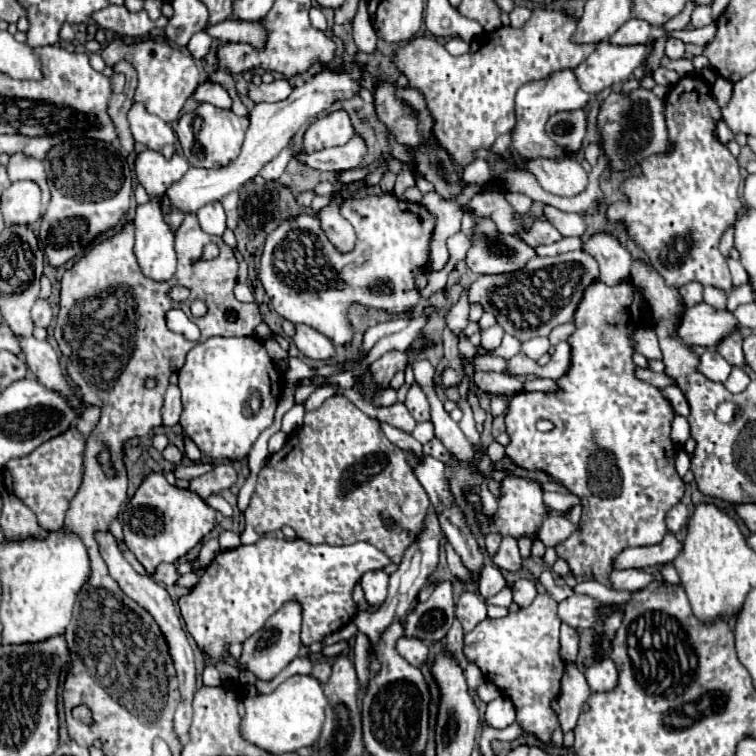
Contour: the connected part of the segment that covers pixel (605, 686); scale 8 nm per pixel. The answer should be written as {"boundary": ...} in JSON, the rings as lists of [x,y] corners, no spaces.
{"boundary":[[[603,657],[601,661],[595,661],[585,671],[585,679],[587,679],[587,685],[589,685],[591,693],[611,691],[617,685],[617,681],[619,681],[617,667],[615,667],[613,659],[611,657]]]}

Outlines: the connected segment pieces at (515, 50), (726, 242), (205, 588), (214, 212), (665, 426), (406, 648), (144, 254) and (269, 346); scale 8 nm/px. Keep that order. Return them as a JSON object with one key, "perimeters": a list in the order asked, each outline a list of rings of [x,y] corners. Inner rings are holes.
{"perimeters":[[[[537,7],[531,11],[529,21],[519,29],[501,25],[495,31],[481,33],[479,37],[475,37],[475,41],[471,41],[469,53],[465,53],[461,57],[449,55],[447,49],[441,43],[437,43],[435,39],[415,37],[393,53],[393,63],[401,73],[407,75],[411,87],[423,91],[429,111],[433,113],[433,119],[435,119],[433,133],[435,133],[439,145],[443,149],[447,149],[449,155],[459,165],[465,167],[467,163],[471,163],[475,159],[473,157],[475,149],[491,147],[499,135],[509,133],[515,127],[515,93],[521,85],[525,85],[527,81],[533,81],[533,75],[551,75],[551,73],[559,71],[561,69],[559,65],[565,65],[565,69],[575,69],[579,63],[585,61],[593,53],[595,45],[571,43],[575,25],[577,25],[577,21],[565,17],[561,11]]],[[[735,223],[729,225],[729,227],[723,231],[721,239],[719,239],[719,249],[721,249],[721,253],[723,253],[725,257],[729,257],[729,251],[733,249],[733,229],[735,229]]],[[[261,537],[253,545],[241,545],[231,551],[221,551],[213,563],[207,567],[205,575],[199,579],[199,583],[183,597],[179,597],[179,609],[181,617],[185,621],[187,631],[195,639],[197,647],[203,653],[205,665],[215,665],[217,661],[225,661],[225,655],[239,659],[243,641],[251,637],[255,631],[263,629],[265,621],[283,607],[287,601],[297,601],[303,609],[303,625],[301,625],[301,643],[309,647],[315,641],[321,641],[323,637],[339,631],[345,627],[353,615],[357,613],[357,605],[353,601],[353,587],[361,579],[363,573],[381,569],[391,559],[375,549],[369,543],[353,543],[353,545],[311,545],[303,539],[279,539],[279,537]]],[[[219,201],[203,205],[201,209],[197,209],[195,215],[197,215],[199,225],[201,225],[201,229],[205,233],[209,233],[209,235],[223,235],[227,225],[225,225],[225,211],[223,211]]],[[[597,281],[593,283],[577,313],[575,313],[575,323],[577,323],[577,331],[575,335],[571,335],[571,371],[561,379],[561,391],[559,393],[517,393],[511,397],[511,403],[509,403],[509,409],[507,409],[507,415],[505,415],[505,425],[507,425],[507,435],[509,435],[509,445],[505,447],[507,451],[507,457],[511,459],[511,463],[519,465],[519,467],[525,467],[525,469],[541,469],[549,475],[553,475],[555,479],[559,479],[563,485],[567,485],[579,499],[581,499],[581,505],[583,505],[583,515],[581,515],[581,521],[579,521],[579,529],[563,543],[557,547],[557,553],[561,559],[565,559],[569,563],[569,569],[573,571],[573,575],[577,577],[591,577],[593,581],[599,581],[607,587],[611,587],[611,581],[609,581],[609,575],[613,571],[613,559],[625,549],[625,547],[643,547],[643,545],[655,545],[659,541],[663,541],[663,537],[667,535],[667,525],[665,525],[665,515],[667,511],[681,501],[683,497],[683,491],[685,491],[685,485],[681,481],[681,477],[677,475],[675,471],[675,447],[671,443],[671,437],[669,437],[669,431],[671,431],[671,419],[675,417],[673,409],[671,409],[671,403],[661,395],[661,391],[645,381],[639,381],[635,375],[633,375],[633,369],[635,369],[635,363],[631,359],[633,355],[633,343],[631,343],[631,335],[633,331],[637,329],[637,325],[641,323],[643,319],[643,297],[641,293],[631,285],[631,283],[619,283],[617,287],[607,287],[605,283]],[[537,419],[549,419],[555,423],[555,429],[549,431],[549,433],[541,433],[535,423]]],[[[405,639],[397,641],[397,651],[403,659],[407,659],[413,667],[423,667],[429,661],[429,647],[419,639]]],[[[157,201],[137,207],[135,215],[135,257],[147,279],[169,281],[175,273],[175,235],[163,221]]],[[[267,339],[267,341],[263,341],[263,343],[265,343],[267,353],[269,353],[273,359],[277,359],[277,361],[279,361],[279,359],[287,359],[287,351],[283,351],[275,339]]]]}

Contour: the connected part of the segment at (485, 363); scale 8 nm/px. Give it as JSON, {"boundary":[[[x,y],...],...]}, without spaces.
{"boundary":[[[479,357],[475,359],[475,367],[479,371],[495,371],[495,373],[507,373],[507,361],[499,357]]]}

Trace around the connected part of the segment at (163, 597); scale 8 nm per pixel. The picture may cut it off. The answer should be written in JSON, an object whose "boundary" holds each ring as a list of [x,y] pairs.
{"boundary":[[[97,533],[97,543],[101,547],[101,555],[109,567],[109,573],[111,577],[119,583],[119,587],[133,599],[137,601],[141,607],[145,607],[157,621],[157,625],[161,627],[165,639],[167,639],[167,645],[169,645],[169,653],[173,657],[173,665],[175,665],[175,671],[177,671],[177,679],[179,679],[179,691],[181,691],[181,703],[177,705],[177,711],[175,711],[175,719],[173,719],[173,727],[175,727],[175,735],[179,739],[181,745],[185,745],[189,741],[189,727],[191,727],[191,715],[193,715],[193,695],[195,695],[195,665],[193,665],[193,649],[185,637],[185,631],[183,631],[183,625],[181,625],[181,619],[177,617],[175,613],[175,605],[169,597],[169,593],[165,591],[165,587],[157,585],[151,577],[141,577],[123,557],[123,553],[119,551],[117,547],[117,541],[111,533]]]}

